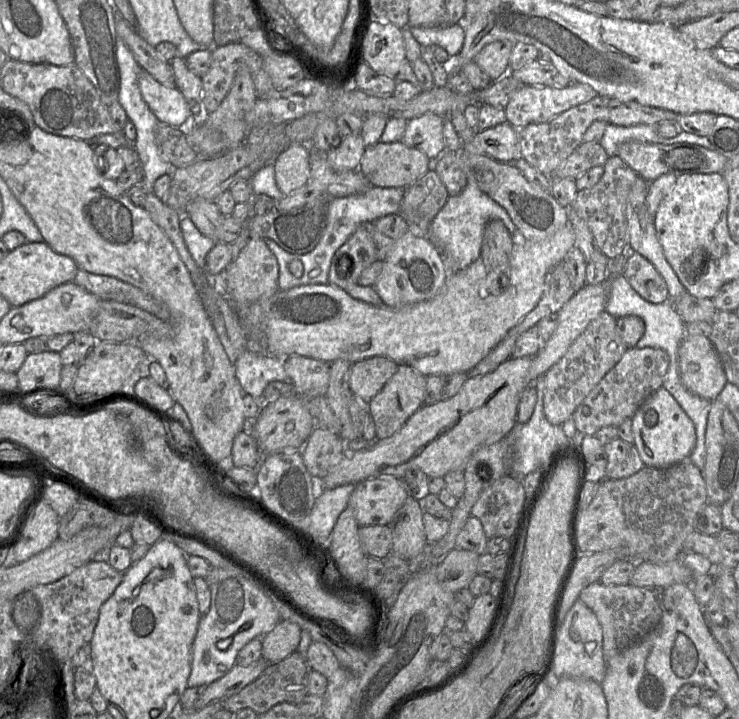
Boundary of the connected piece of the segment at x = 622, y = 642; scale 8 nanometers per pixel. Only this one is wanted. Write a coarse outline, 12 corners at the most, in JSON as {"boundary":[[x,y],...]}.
{"boundary":[[594,582],[579,599],[608,659],[654,631],[662,589]]}

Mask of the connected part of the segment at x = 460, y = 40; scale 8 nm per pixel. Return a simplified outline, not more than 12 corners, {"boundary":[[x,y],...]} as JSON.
{"boundary":[[462,23],[410,27],[421,46],[440,46],[451,57],[465,40]]}

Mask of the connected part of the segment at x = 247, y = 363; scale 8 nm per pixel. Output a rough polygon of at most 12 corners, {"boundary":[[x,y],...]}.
{"boundary":[[244,350],[234,363],[244,393],[290,383],[280,357]]}

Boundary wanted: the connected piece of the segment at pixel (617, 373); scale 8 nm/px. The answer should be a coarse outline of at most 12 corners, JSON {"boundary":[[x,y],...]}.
{"boundary":[[627,349],[572,414],[579,434],[619,427],[663,387],[669,356]]}

